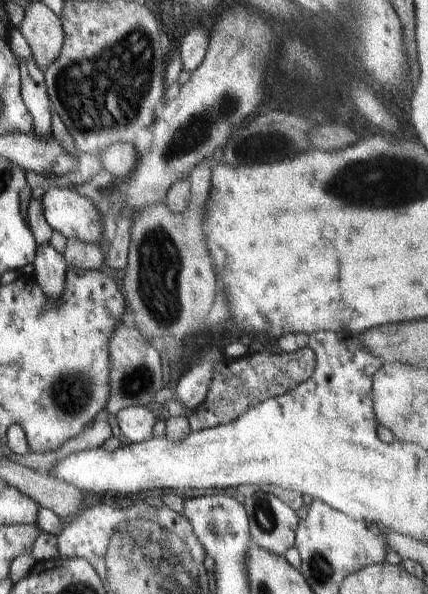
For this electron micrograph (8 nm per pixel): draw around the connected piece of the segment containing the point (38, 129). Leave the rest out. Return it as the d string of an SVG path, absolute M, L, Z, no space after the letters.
M19 59L21 94L33 117L34 135L47 138L51 135L51 101L47 94L45 75L34 60Z

